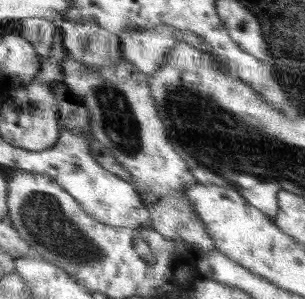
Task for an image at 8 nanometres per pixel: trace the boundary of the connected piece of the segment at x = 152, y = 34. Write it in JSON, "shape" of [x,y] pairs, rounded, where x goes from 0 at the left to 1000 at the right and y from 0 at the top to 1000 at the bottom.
{"shape":[[[548,84],[511,94],[466,94],[446,114],[393,110],[403,184],[479,254],[498,251],[518,217],[544,204],[544,177],[577,157],[577,144],[616,144],[669,177],[689,174],[662,127],[636,110],[593,107]]]}

